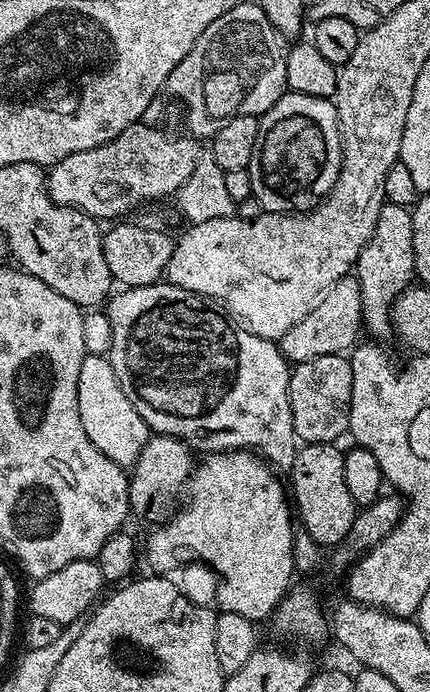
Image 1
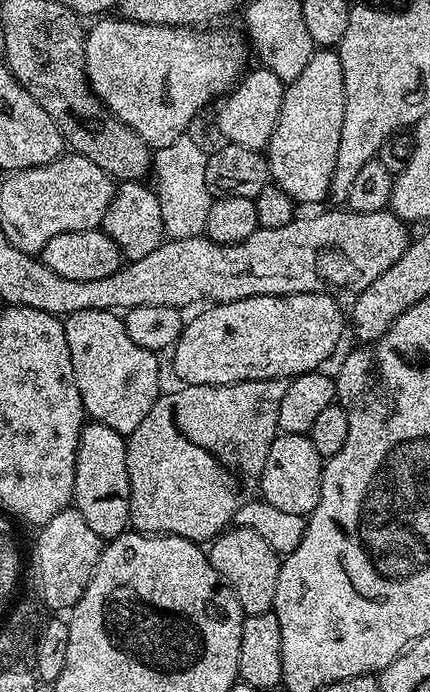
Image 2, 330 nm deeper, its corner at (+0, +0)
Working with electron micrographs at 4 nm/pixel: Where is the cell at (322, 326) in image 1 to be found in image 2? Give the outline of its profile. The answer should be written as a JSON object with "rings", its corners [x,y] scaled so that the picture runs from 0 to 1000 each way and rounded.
{"rings":[[[714,422],[712,425],[684,425],[681,428],[584,428],[570,434],[547,434],[523,439],[495,438],[477,451],[465,451],[456,458],[430,467],[426,480],[398,504],[400,532],[409,536],[412,551],[428,555],[551,555],[565,549],[670,549],[681,543],[698,543],[705,538],[733,538],[747,530],[751,520],[772,514],[772,507],[791,497],[791,490],[805,480],[805,451],[791,447],[791,439],[779,426],[758,422]]]}

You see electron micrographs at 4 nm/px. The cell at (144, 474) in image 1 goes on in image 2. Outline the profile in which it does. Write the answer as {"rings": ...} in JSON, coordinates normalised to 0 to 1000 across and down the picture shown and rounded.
{"rings":[[[565,549],[551,555],[428,555],[409,558],[402,566],[384,565],[349,587],[349,598],[330,604],[321,621],[293,632],[293,679],[302,685],[302,757],[314,767],[360,772],[365,775],[412,775],[458,783],[491,783],[540,757],[544,743],[563,737],[572,724],[598,715],[605,702],[605,686],[619,673],[619,656],[647,629],[647,587],[670,562],[670,549]]]}

